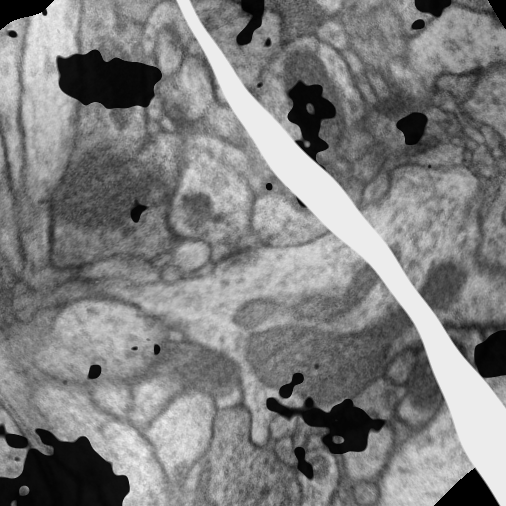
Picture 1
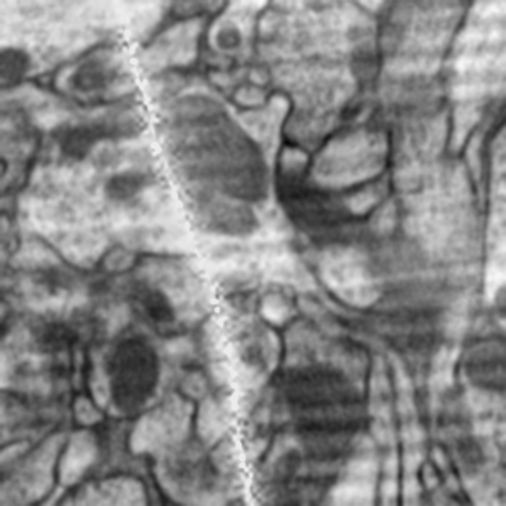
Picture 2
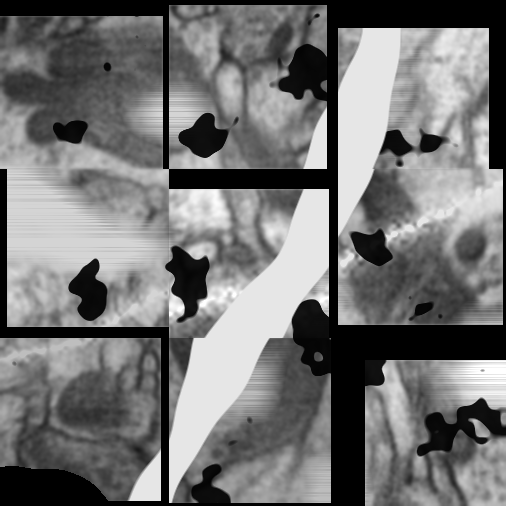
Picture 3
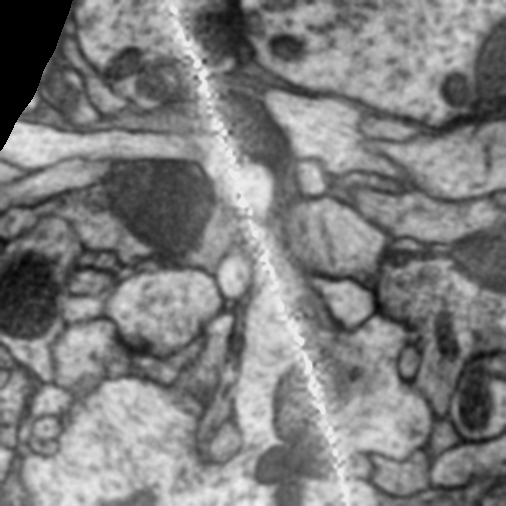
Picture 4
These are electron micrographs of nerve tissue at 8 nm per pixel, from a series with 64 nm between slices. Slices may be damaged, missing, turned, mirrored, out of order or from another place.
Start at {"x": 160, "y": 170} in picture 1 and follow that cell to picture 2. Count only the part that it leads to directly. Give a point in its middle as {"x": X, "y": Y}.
{"x": 263, "y": 414}

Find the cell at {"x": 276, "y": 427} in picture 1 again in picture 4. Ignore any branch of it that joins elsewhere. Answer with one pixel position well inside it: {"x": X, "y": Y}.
{"x": 408, "y": 360}

